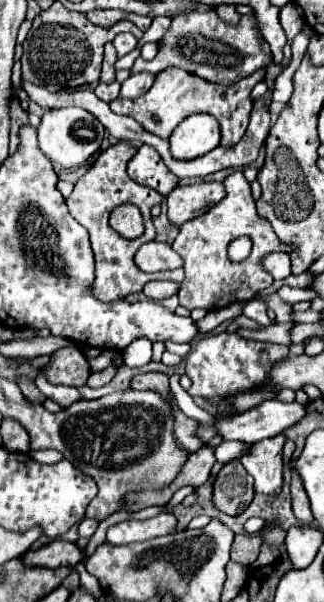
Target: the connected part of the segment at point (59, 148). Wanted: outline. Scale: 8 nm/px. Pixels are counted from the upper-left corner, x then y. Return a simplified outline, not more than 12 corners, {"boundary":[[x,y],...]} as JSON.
{"boundary":[[82,108],[48,110],[40,150],[62,168],[100,148],[104,126]]}

